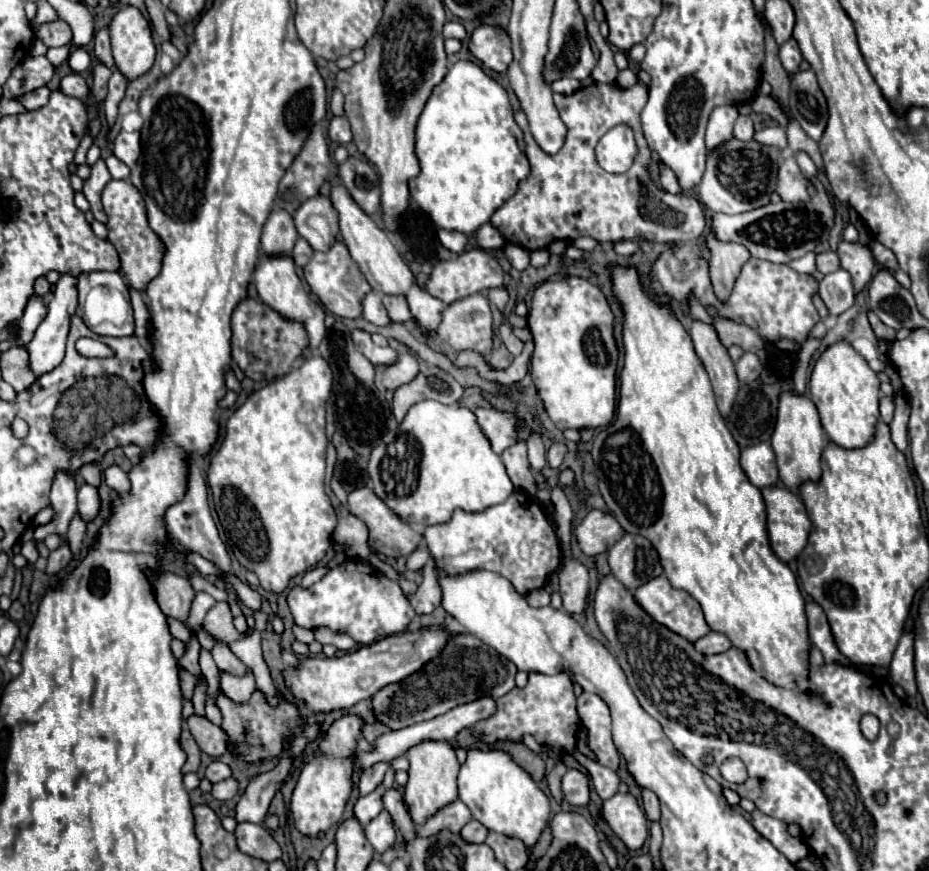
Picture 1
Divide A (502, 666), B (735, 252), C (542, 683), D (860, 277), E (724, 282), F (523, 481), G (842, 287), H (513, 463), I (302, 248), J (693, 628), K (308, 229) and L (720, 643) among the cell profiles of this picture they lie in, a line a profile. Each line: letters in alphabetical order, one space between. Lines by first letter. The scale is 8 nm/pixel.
A
B E
C
D
F H
G
I
J
K
L

